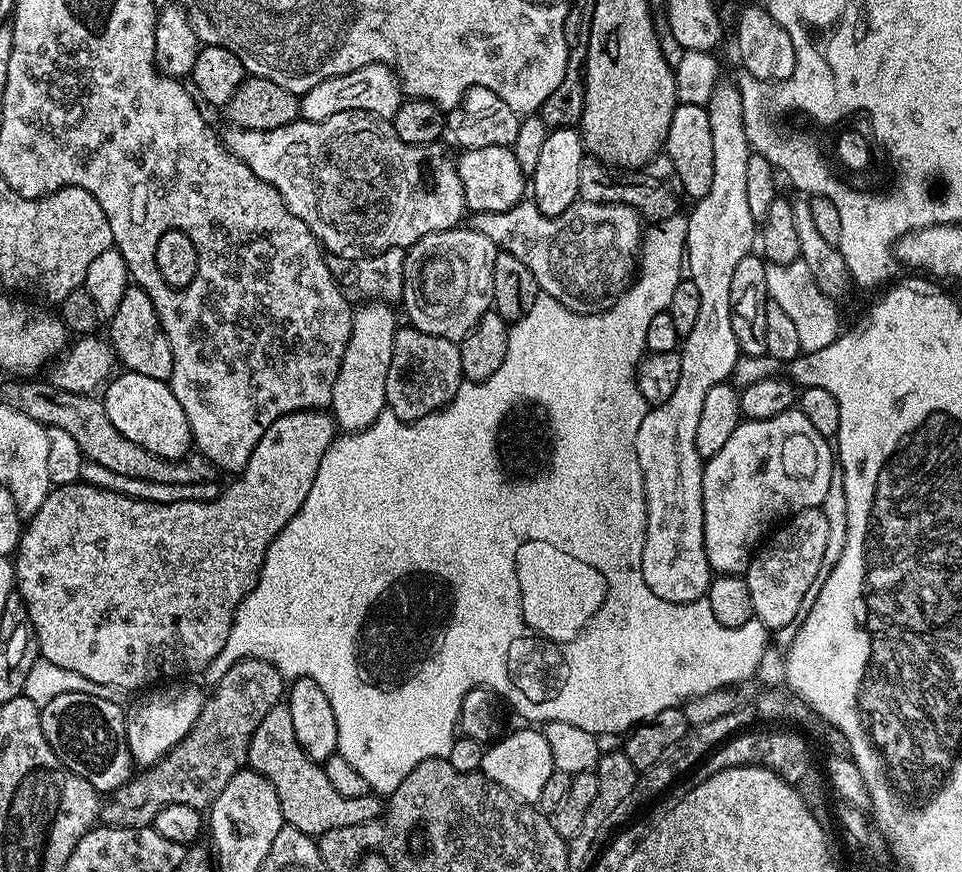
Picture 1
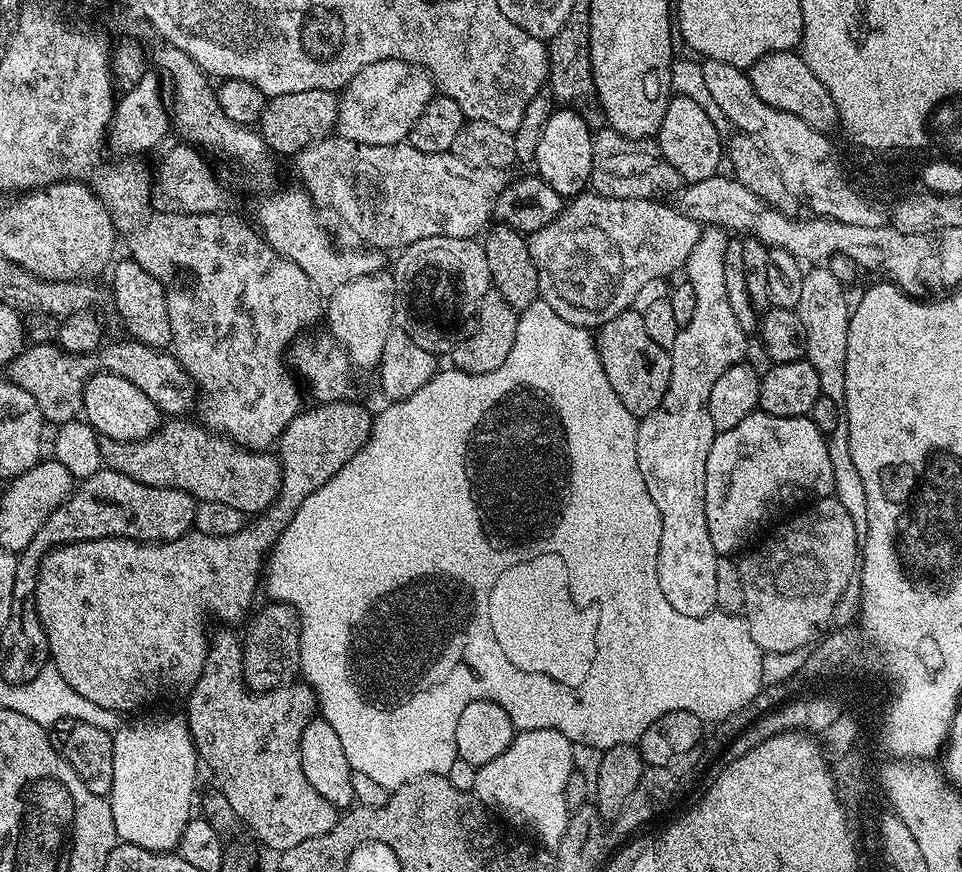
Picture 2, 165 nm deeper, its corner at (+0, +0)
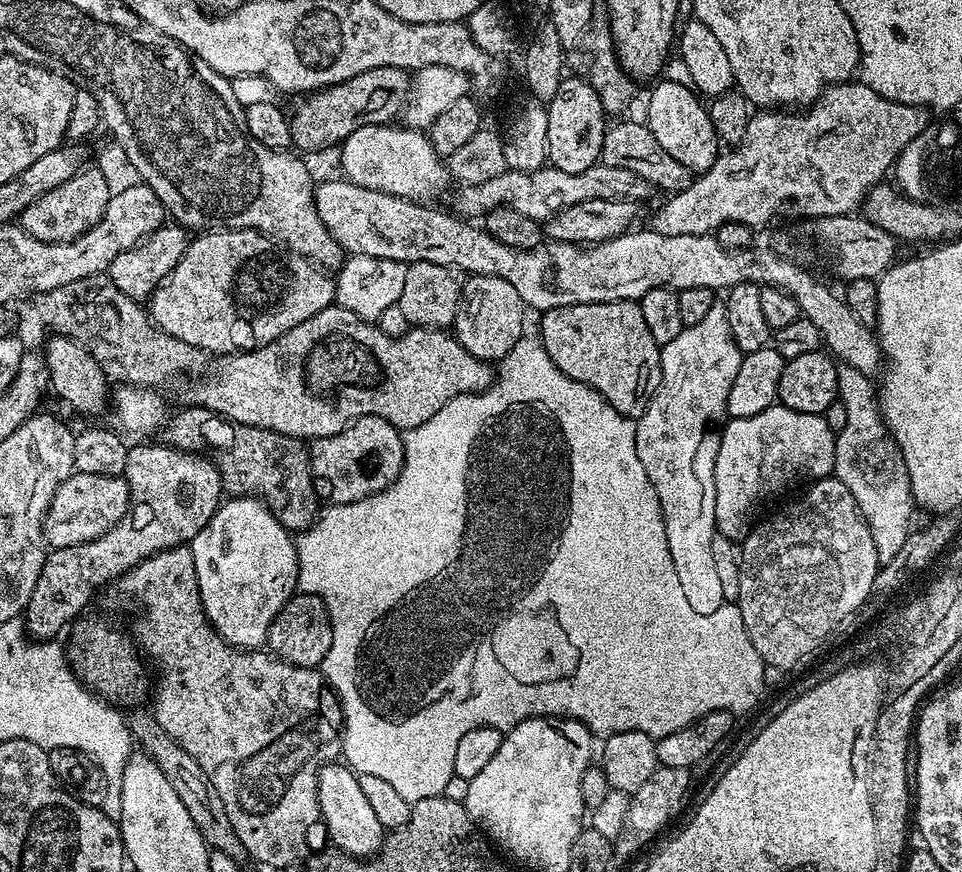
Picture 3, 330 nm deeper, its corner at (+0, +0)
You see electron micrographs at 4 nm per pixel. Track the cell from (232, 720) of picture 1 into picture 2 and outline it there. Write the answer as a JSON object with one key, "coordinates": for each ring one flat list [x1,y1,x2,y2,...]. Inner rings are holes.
{"coordinates":[[268,602,265,605,256,617,253,615,247,621,248,629,242,632,244,681,253,692,281,688,300,676,300,616,289,604]]}

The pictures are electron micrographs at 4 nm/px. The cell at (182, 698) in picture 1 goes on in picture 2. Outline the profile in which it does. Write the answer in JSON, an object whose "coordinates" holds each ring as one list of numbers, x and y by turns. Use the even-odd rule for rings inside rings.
{"coordinates":[[183,715,144,716,129,724,121,723,112,737,112,745,114,782,110,803,117,837,123,843,137,844,146,850,172,852,180,843,197,795,198,757,187,719]]}

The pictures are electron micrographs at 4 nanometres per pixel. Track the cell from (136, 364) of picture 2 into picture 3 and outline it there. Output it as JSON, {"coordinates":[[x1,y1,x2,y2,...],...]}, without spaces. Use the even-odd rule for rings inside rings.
{"coordinates":[[332,303,329,308,298,322,294,330,286,330,274,342,249,352,233,352,219,357,209,376,192,380,180,392,181,405,214,410,233,424,258,426,278,434,297,436,311,442,338,434,348,424,363,416,381,416,395,428,407,430,422,426,446,402,467,392,483,392,494,383,494,368,489,361,474,358,463,348,451,331,439,328,409,327,406,334,390,338,366,320,359,320,350,310]]}

